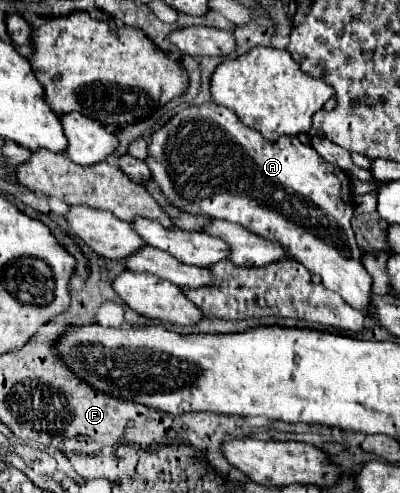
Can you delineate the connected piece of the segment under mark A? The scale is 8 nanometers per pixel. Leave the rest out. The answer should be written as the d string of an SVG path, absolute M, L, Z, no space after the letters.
M203 103L183 109L153 133L145 163L153 171L153 181L159 183L161 191L175 207L195 215L205 213L215 219L239 223L253 233L261 233L261 237L281 241L293 259L303 263L309 273L323 279L327 289L339 293L353 309L369 309L373 279L361 263L361 253L351 229L353 195L349 175L327 163L311 145L303 145L297 137L281 137L281 141L271 143L255 129L243 125L231 109L217 103Z

